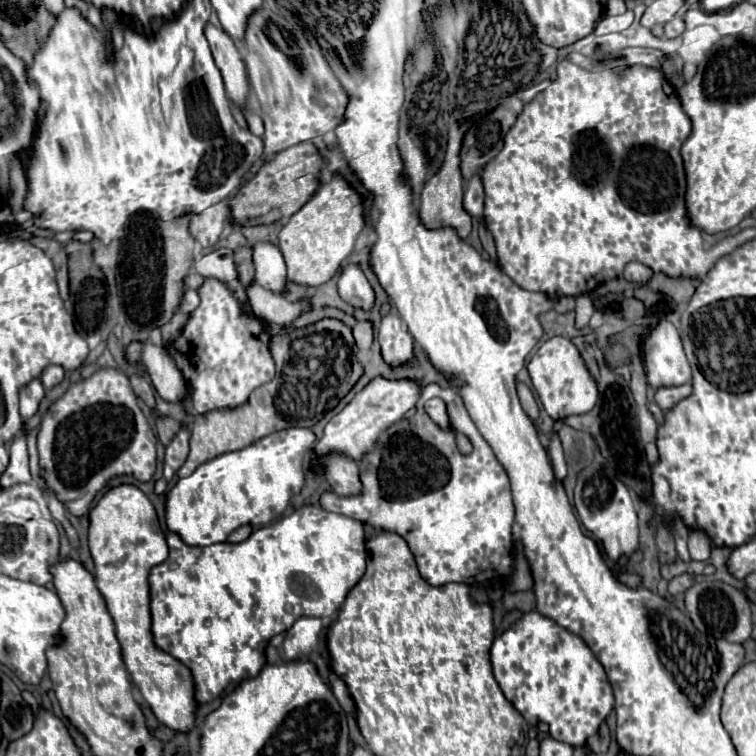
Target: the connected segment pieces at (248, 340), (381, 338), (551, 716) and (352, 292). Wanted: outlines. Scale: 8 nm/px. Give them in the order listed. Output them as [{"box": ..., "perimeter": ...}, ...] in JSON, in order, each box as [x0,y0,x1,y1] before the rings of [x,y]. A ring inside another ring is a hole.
[{"box":[168,279,274,413],"perimeter":[[[206,279],[198,293],[200,307],[190,315],[182,335],[168,345],[168,353],[174,357],[186,383],[192,387],[192,405],[196,413],[238,407],[256,387],[274,377],[274,361],[268,343],[256,337],[258,329],[262,331],[262,321],[242,315],[240,303],[216,279]],[[186,339],[190,339],[188,355],[186,351],[178,353],[178,343],[186,343]]]},{"box":[378,311,414,369],"perimeter":[[[396,311],[388,313],[378,327],[378,343],[384,363],[394,369],[414,359],[414,339]]]},{"box":[490,611,614,747],"perimeter":[[[538,611],[524,613],[522,619],[518,619],[508,631],[494,639],[490,655],[494,677],[506,699],[522,713],[522,717],[530,725],[538,725],[538,721],[548,723],[550,737],[556,741],[564,741],[572,747],[584,745],[584,741],[598,731],[598,727],[614,709],[614,693],[596,655],[588,649],[588,645],[584,645],[578,635],[568,633],[568,629],[556,625],[556,621],[544,617]]]},{"box":[338,263,374,309],"perimeter":[[[350,263],[342,269],[340,279],[338,279],[338,293],[346,303],[350,303],[354,307],[370,309],[374,305],[374,291],[372,291],[366,275],[362,273],[362,269],[354,263]]]}]

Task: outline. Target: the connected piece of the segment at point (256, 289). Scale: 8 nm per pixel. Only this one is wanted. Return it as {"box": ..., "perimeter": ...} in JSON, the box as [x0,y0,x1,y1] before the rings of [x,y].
{"box":[248,283,311,325],"perimeter":[[[258,283],[250,285],[248,301],[250,301],[256,317],[260,317],[264,321],[280,323],[280,325],[286,325],[286,323],[294,321],[300,313],[311,309],[307,299],[290,303],[282,295],[276,295],[276,293],[260,287]]]}

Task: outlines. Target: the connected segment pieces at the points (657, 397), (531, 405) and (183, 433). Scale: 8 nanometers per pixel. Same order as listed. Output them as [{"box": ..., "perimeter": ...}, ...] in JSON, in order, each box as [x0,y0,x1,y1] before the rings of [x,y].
[{"box":[654,383,692,409],"perimeter":[[[690,383],[678,387],[660,387],[654,391],[654,401],[660,405],[660,409],[672,409],[680,399],[688,397],[690,393],[692,393]]]},{"box":[518,383,538,419],"perimeter":[[[518,383],[518,395],[520,395],[520,403],[522,403],[524,411],[528,413],[528,417],[538,419],[538,405],[536,405],[536,399],[534,399],[532,391],[530,391],[524,383]]]},{"box":[164,427,190,481],"perimeter":[[[182,427],[180,433],[170,441],[166,447],[166,459],[164,459],[164,479],[170,481],[174,473],[182,467],[182,463],[188,457],[188,441],[190,441],[190,429]]]}]

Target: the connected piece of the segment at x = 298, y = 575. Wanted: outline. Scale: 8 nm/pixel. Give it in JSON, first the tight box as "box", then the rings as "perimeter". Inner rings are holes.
{"box":[148,505,366,703],"perimeter":[[[304,505],[304,507],[296,509],[292,515],[282,517],[280,521],[274,521],[272,525],[256,529],[242,543],[216,543],[216,545],[208,545],[208,547],[192,547],[192,545],[186,545],[176,533],[168,533],[166,539],[168,539],[170,555],[162,565],[158,565],[150,571],[150,579],[148,579],[150,581],[150,609],[152,609],[154,643],[160,649],[164,649],[166,653],[170,653],[172,657],[176,657],[178,661],[182,661],[186,667],[190,667],[194,683],[196,683],[198,703],[208,703],[208,701],[216,699],[230,685],[236,685],[236,683],[246,681],[248,677],[256,677],[256,673],[260,673],[260,669],[266,665],[266,645],[268,645],[270,637],[274,637],[278,633],[286,633],[294,625],[294,621],[300,617],[320,617],[324,621],[330,621],[334,617],[334,613],[344,603],[348,591],[360,581],[360,577],[366,571],[364,537],[366,537],[364,525],[360,521],[346,517],[346,515],[340,515],[340,513],[324,511],[322,507],[314,507],[314,505]]]}

